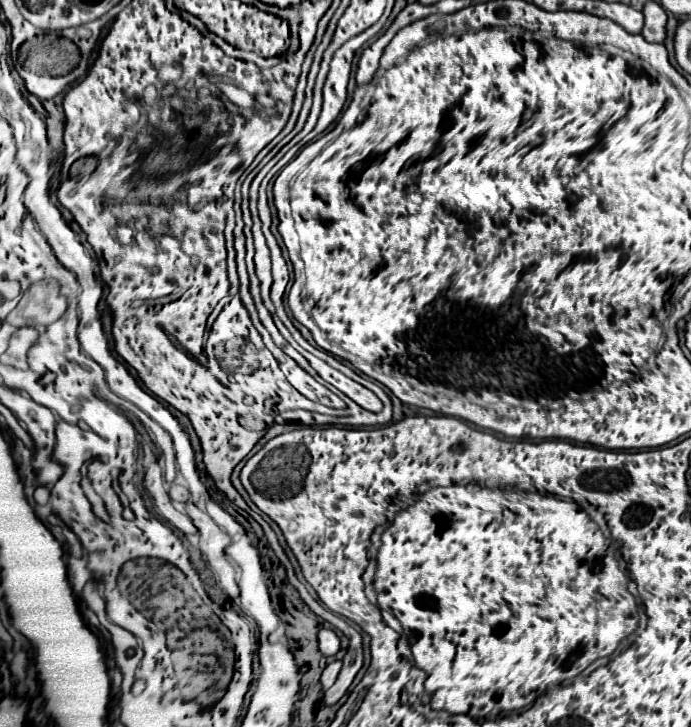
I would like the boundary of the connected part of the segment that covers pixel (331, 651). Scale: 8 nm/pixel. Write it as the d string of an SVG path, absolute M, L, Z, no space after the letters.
M321 629L317 637L319 637L319 649L323 655L333 657L339 651L339 637L333 629Z

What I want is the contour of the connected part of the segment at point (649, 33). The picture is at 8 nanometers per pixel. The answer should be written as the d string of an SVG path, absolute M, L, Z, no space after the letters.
M649 1L645 3L643 15L645 15L645 27L643 27L645 39L649 39L651 43L663 43L667 37L667 29L665 29L667 11L661 7L661 3Z

